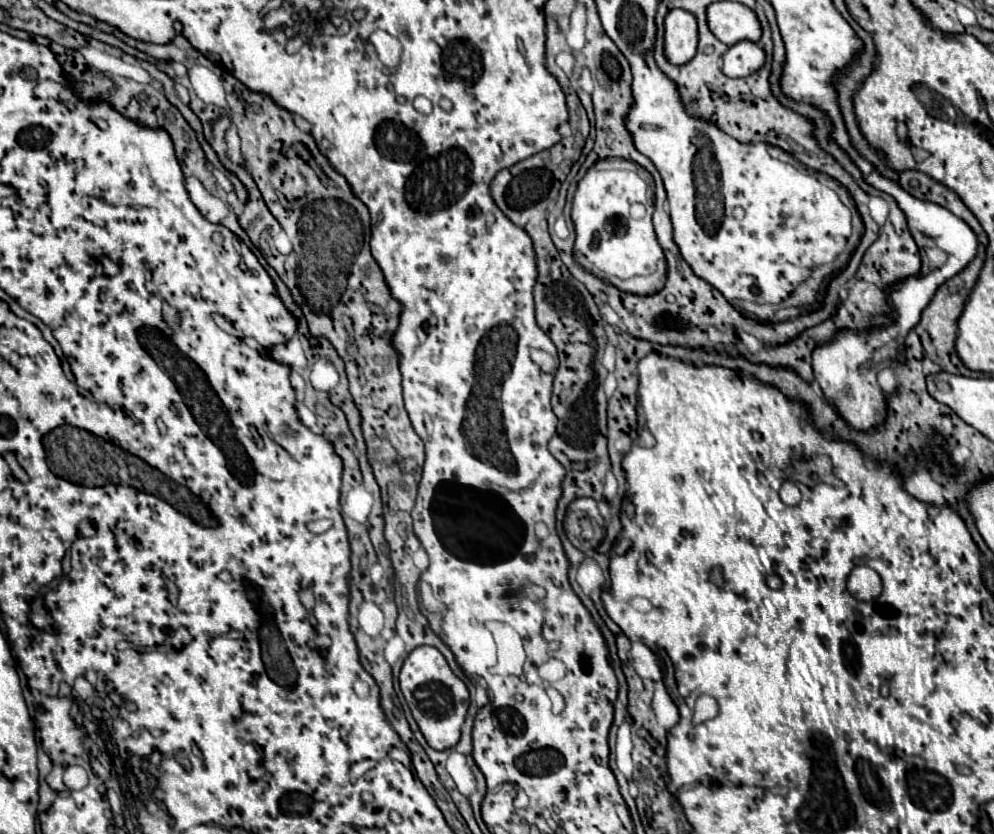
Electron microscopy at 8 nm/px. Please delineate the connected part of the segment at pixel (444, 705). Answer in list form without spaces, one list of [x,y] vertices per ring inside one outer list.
[[[418,646],[408,654],[400,668],[400,690],[406,698],[406,704],[434,750],[448,750],[460,740],[460,726],[468,710],[468,690],[460,678],[456,678],[444,660],[444,656],[434,646]]]

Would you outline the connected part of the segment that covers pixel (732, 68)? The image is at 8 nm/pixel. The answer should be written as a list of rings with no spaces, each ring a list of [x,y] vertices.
[[[738,42],[722,54],[722,74],[742,78],[756,72],[764,64],[764,52],[754,42]]]

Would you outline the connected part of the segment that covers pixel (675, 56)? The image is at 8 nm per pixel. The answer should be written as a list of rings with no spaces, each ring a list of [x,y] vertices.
[[[670,10],[664,18],[664,56],[680,66],[696,54],[696,18],[686,10]]]

